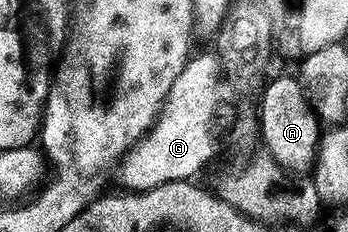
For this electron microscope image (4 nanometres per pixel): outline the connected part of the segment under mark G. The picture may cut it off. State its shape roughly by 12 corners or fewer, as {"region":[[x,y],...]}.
{"region":[[217,55],[177,74],[117,165],[128,193],[191,180],[214,158]]}

